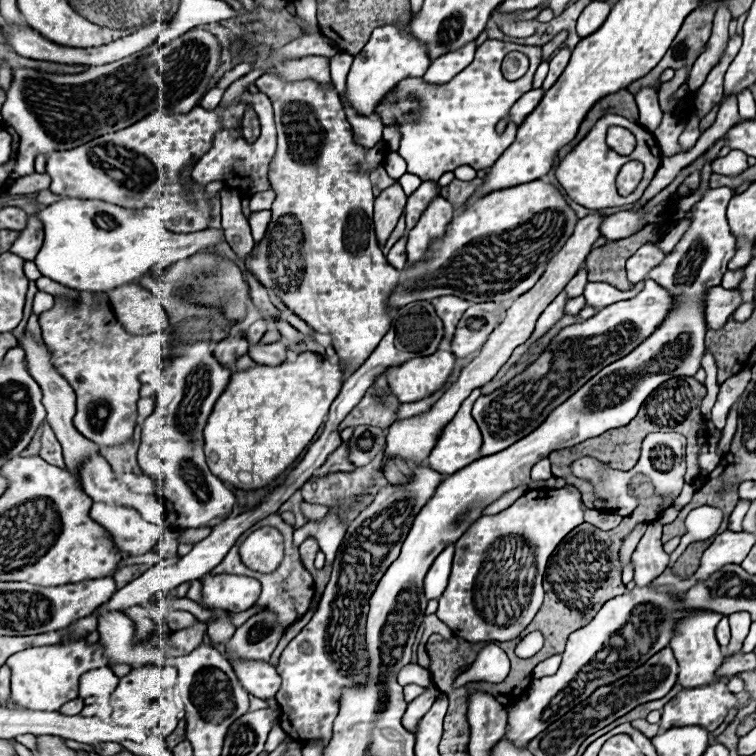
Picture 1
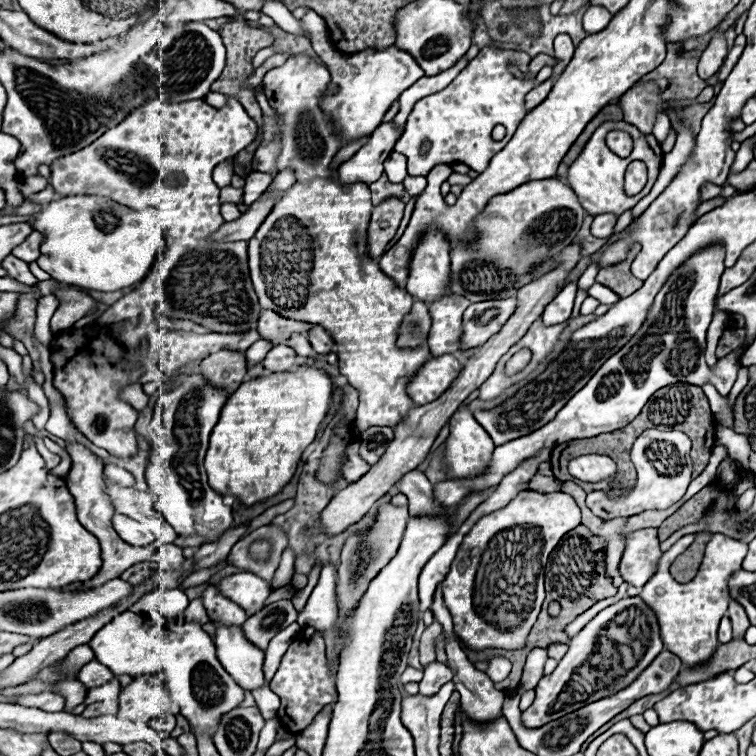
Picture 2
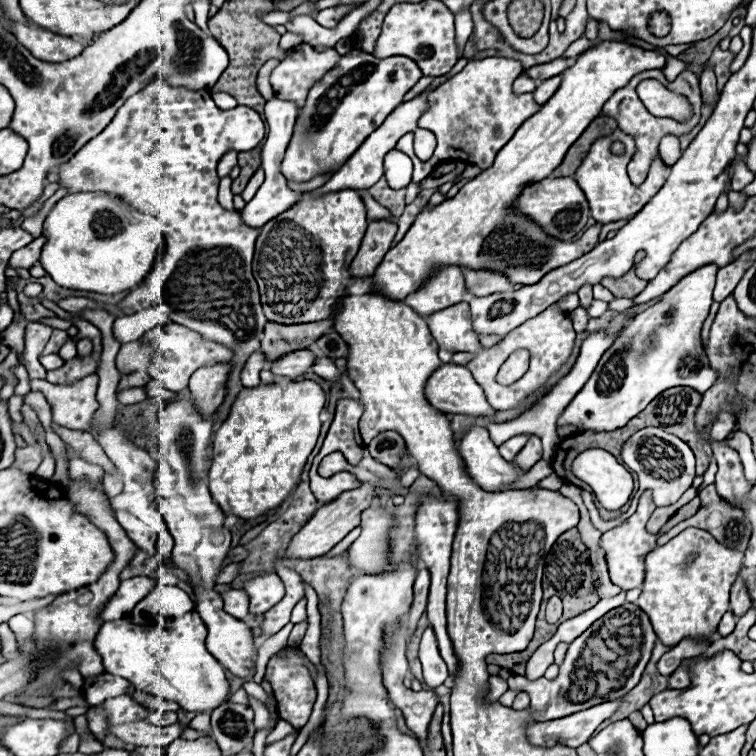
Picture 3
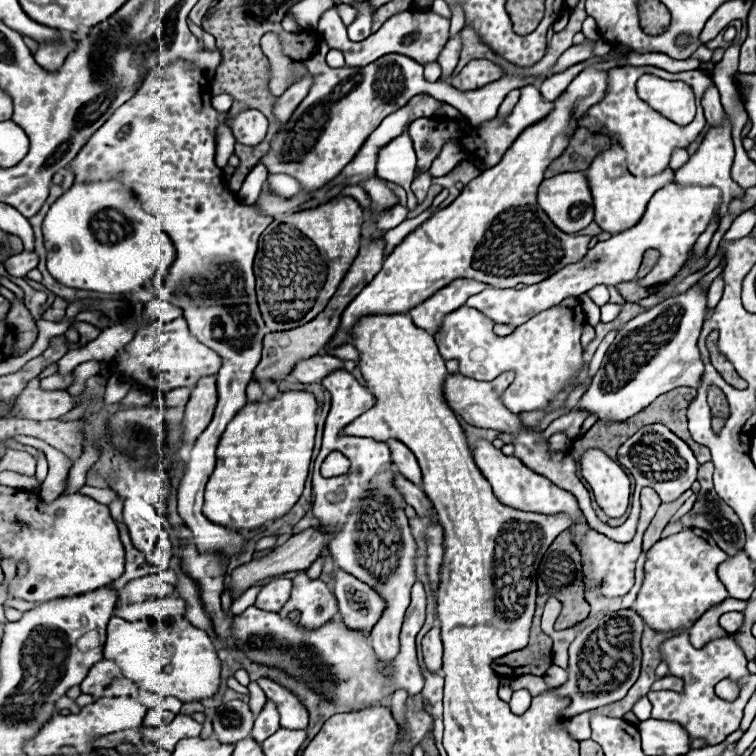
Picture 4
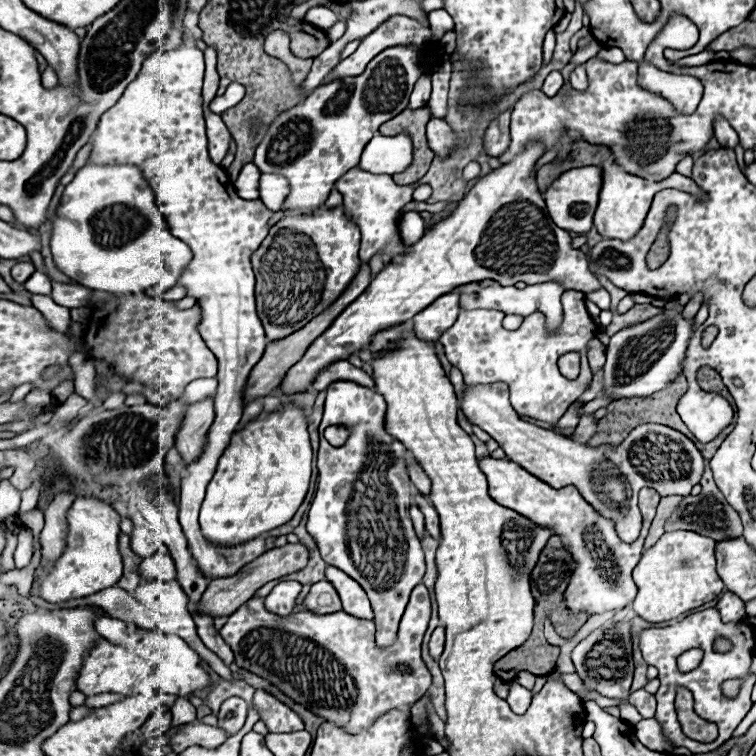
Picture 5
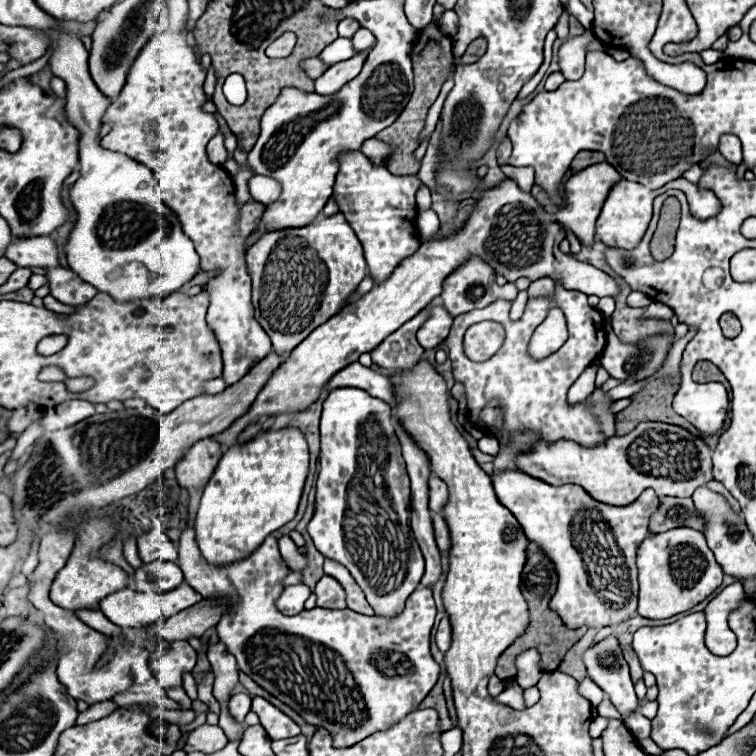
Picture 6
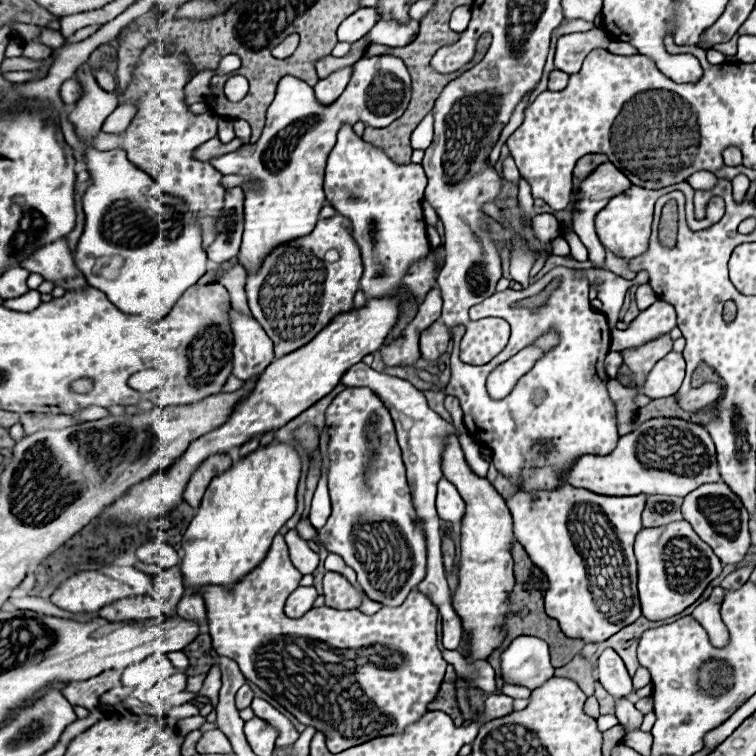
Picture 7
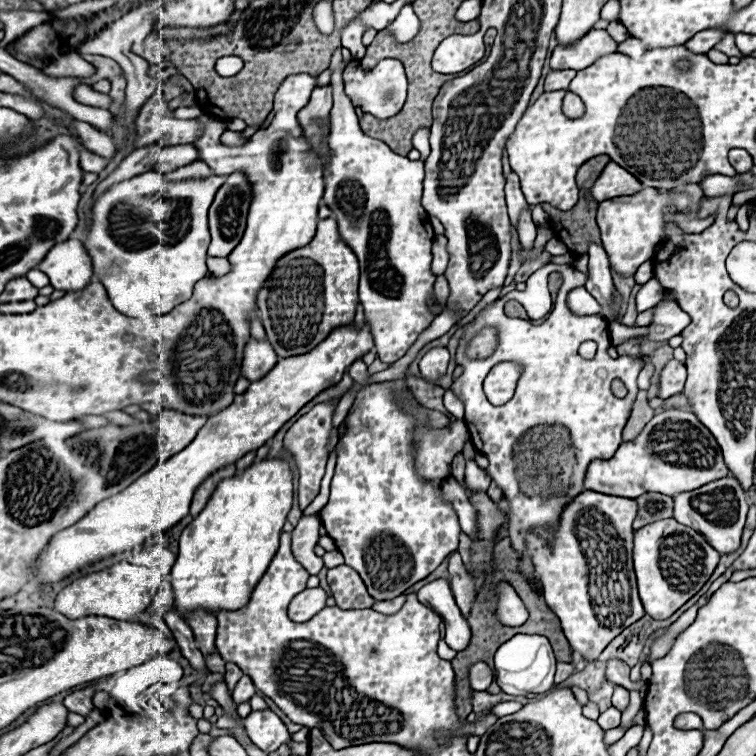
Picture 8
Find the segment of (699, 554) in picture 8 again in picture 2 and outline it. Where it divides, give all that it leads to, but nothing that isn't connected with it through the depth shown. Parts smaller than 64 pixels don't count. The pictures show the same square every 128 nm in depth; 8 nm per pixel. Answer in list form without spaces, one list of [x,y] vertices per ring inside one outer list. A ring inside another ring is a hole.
[[[686,534],[676,544],[672,544],[670,550],[662,552],[654,576],[644,584],[640,592],[640,598],[654,610],[658,618],[664,648],[676,652],[682,658],[684,668],[690,668],[692,664],[702,664],[704,660],[708,660],[708,656],[712,656],[712,648],[716,648],[718,644],[716,632],[718,632],[720,618],[728,610],[728,600],[730,600],[728,580],[736,570],[742,568],[742,560],[748,550],[748,546],[740,544],[740,540],[730,540],[724,534],[714,534],[706,544],[706,554],[696,578],[686,584],[680,584],[670,576],[670,564],[692,542],[694,542],[694,534]]]

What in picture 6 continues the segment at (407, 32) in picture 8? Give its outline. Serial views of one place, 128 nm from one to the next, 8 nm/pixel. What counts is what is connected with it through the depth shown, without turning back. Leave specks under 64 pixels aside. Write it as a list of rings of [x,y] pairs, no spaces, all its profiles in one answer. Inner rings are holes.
[[[366,28],[358,30],[354,34],[354,38],[352,38],[352,44],[354,44],[356,50],[370,50],[370,46],[374,46],[374,42],[376,42],[374,34],[370,30],[366,30]]]

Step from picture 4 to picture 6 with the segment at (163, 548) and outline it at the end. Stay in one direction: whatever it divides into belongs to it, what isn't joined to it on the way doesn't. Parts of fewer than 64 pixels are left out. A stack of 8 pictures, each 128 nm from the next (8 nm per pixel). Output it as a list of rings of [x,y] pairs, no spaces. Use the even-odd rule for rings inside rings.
[[[152,562],[138,568],[134,580],[138,592],[170,592],[184,582],[184,574],[174,562]]]

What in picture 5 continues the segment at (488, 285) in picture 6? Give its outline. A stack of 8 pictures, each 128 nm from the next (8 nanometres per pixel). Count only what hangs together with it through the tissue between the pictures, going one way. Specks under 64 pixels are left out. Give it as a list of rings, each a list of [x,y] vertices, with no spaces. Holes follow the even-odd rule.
[[[468,282],[468,284],[462,284],[458,288],[460,288],[460,308],[462,310],[496,308],[504,314],[520,314],[520,316],[528,316],[528,314],[540,310],[546,316],[546,326],[548,326],[549,333],[558,330],[563,320],[560,296],[564,294],[564,288],[558,282],[527,285],[524,290],[518,290],[514,286],[480,286],[480,282]]]

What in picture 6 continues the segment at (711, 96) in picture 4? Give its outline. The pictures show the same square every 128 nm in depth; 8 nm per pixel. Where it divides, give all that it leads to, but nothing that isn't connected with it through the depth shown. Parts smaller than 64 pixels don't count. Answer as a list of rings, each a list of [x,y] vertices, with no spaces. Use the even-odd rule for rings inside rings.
[[[732,134],[722,136],[718,150],[728,162],[732,162],[732,164],[742,162],[742,148],[740,148],[740,140],[736,140],[736,136],[732,136]]]

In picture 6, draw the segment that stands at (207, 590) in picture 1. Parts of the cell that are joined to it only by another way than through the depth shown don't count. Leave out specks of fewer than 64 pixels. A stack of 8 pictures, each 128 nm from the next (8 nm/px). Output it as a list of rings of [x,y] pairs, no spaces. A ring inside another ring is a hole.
[[[296,584],[296,586],[286,586],[280,600],[276,602],[278,610],[284,612],[286,616],[294,616],[300,614],[304,610],[304,602],[310,598],[312,590],[304,584]]]

